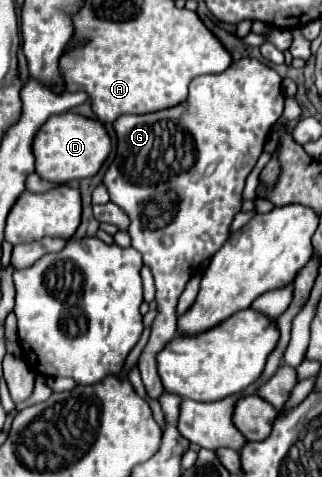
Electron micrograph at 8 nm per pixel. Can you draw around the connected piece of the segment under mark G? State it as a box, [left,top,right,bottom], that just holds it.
[101,59,285,401]

